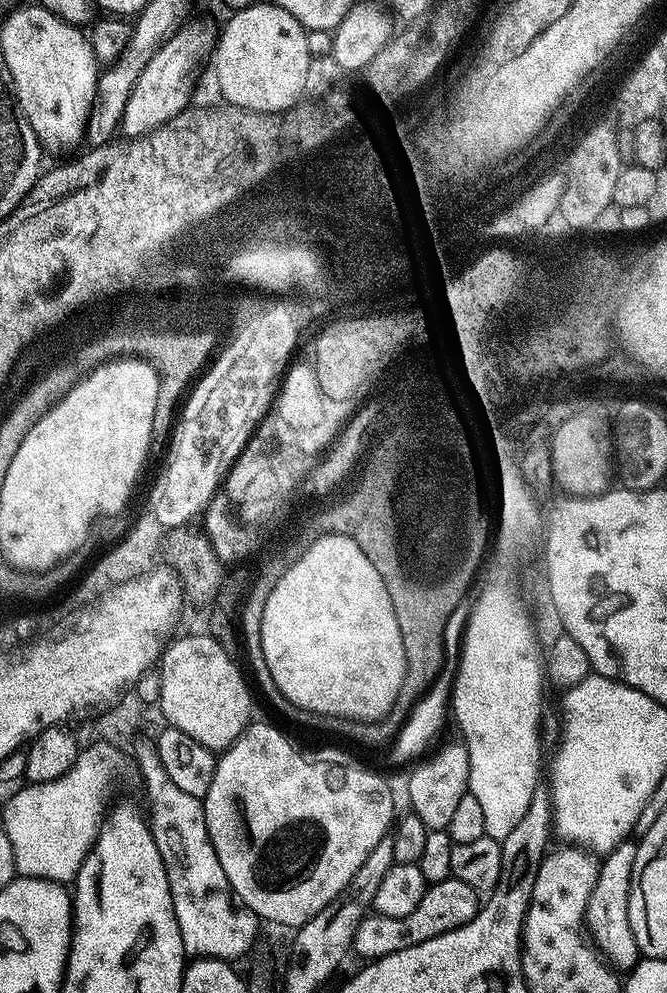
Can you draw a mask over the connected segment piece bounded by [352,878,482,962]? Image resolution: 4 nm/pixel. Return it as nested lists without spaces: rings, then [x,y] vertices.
[[[447,879],[429,886],[424,892],[418,907],[406,914],[406,918],[390,918],[379,914],[365,916],[354,934],[352,952],[361,956],[361,961],[381,960],[390,954],[398,954],[398,950],[410,950],[410,946],[418,946],[422,942],[430,942],[430,938],[438,938],[450,930],[458,930],[458,926],[466,926],[480,911],[481,897],[466,882]]]

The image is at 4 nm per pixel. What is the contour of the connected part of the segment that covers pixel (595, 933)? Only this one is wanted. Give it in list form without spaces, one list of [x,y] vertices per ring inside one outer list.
[[[631,839],[624,840],[603,857],[599,863],[600,874],[590,896],[586,917],[587,929],[599,951],[610,964],[617,969],[624,968],[623,970],[635,968],[642,959],[640,947],[634,938],[634,930],[630,930],[630,914],[628,913],[635,857],[636,844]]]

